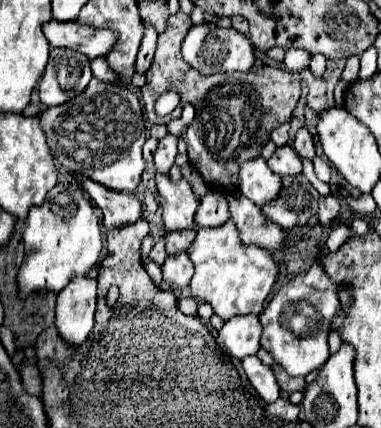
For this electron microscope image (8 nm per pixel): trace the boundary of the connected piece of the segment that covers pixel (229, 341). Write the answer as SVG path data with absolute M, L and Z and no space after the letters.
M257 315L233 317L219 329L219 337L223 339L229 353L237 359L245 359L249 355L257 355L261 343L261 323Z

